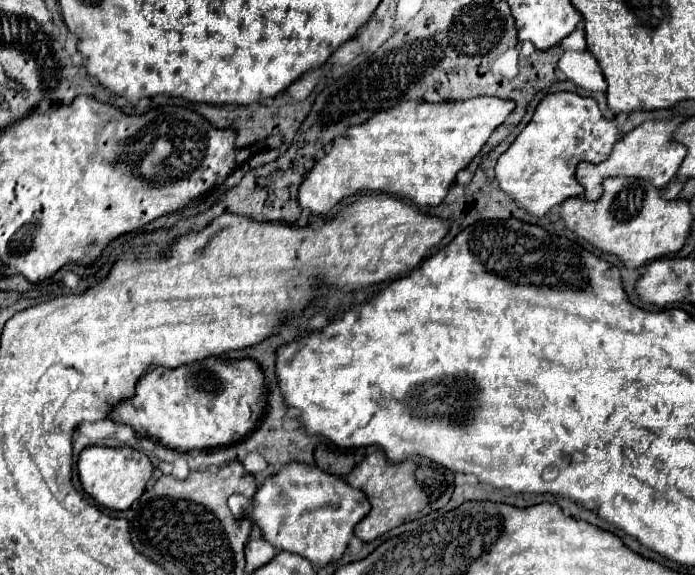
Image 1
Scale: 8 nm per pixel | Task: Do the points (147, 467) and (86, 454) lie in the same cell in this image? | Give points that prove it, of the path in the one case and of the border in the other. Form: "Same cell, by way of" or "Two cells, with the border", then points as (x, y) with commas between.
Same cell, by way of (111, 472), (95, 455)

